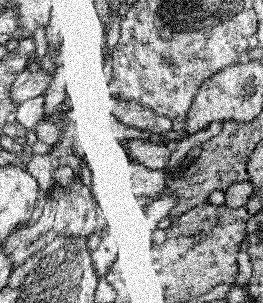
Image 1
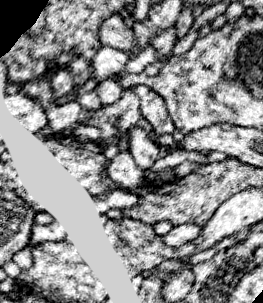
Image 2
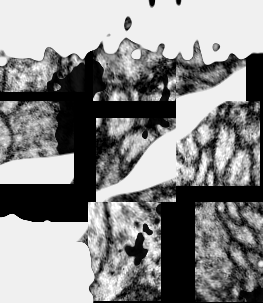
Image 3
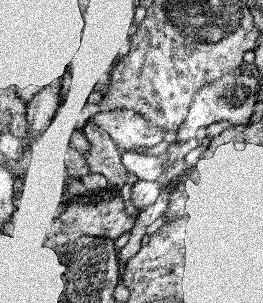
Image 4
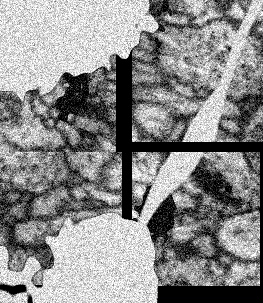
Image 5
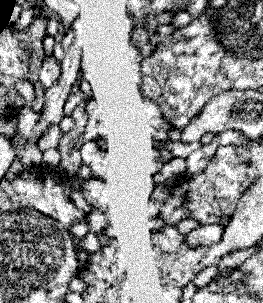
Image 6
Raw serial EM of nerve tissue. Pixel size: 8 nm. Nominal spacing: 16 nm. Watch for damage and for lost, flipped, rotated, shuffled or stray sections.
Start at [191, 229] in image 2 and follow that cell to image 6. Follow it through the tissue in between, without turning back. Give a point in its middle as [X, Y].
[205, 236]

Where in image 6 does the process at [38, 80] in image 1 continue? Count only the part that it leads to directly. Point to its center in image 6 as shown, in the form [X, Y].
[51, 70]

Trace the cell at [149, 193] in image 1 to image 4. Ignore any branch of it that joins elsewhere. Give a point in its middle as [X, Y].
[145, 196]

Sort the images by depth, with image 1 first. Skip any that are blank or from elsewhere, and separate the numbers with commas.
1, 2, 3, 4, 5, 6

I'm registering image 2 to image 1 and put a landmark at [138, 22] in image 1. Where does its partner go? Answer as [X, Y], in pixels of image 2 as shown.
[214, 45]

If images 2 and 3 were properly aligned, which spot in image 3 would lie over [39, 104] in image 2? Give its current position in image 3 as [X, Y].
[199, 68]

